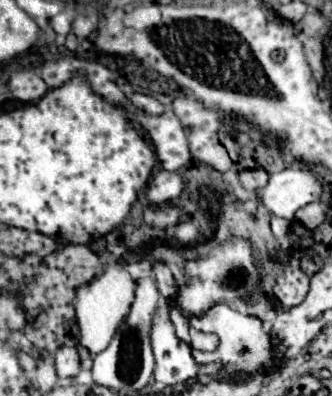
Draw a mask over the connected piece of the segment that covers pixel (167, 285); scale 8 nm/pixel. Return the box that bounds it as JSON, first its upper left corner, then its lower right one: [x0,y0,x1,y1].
[152,262,176,318]

